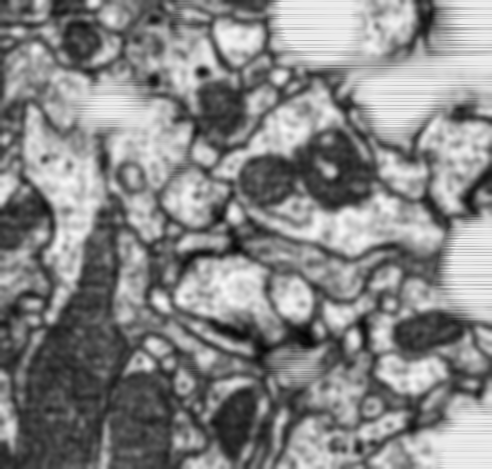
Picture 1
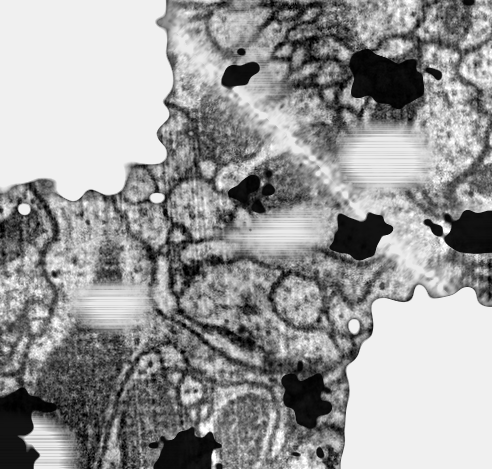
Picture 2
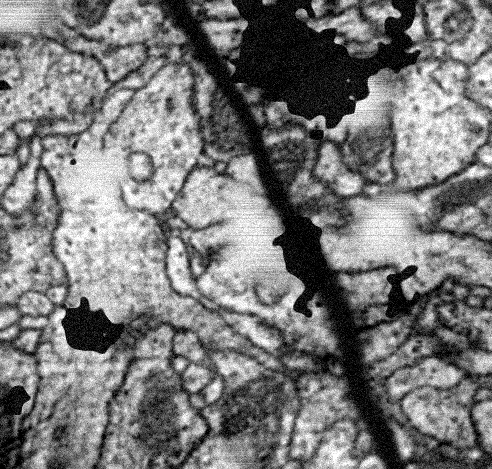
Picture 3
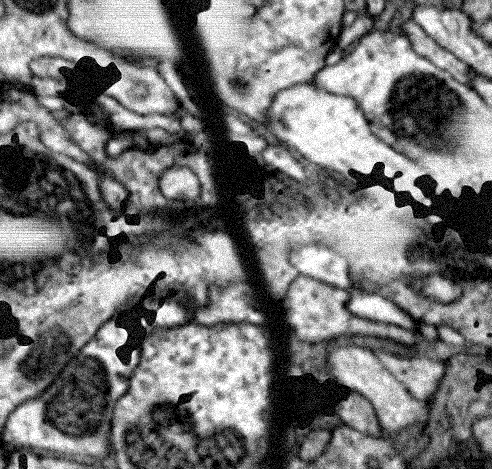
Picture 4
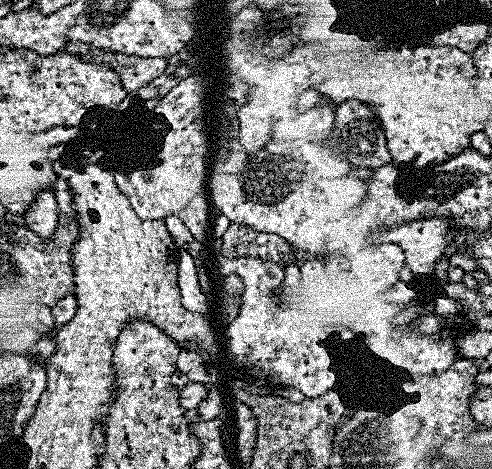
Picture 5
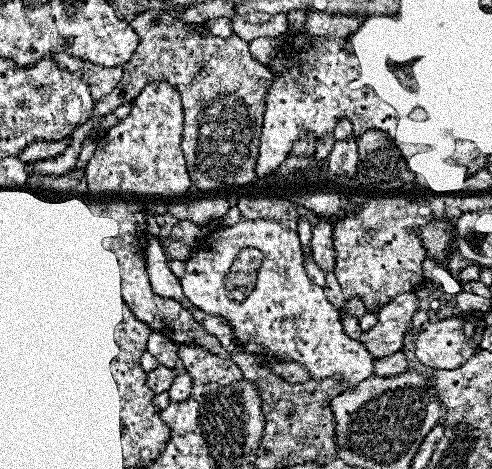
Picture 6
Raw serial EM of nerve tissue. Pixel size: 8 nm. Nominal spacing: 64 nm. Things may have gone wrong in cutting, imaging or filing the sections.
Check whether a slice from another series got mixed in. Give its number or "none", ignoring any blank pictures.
4

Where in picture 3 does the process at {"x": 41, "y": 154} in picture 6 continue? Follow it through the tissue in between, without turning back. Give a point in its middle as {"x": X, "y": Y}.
{"x": 26, "y": 130}

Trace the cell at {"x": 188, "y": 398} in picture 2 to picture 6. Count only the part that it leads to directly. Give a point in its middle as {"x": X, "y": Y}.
{"x": 160, "y": 381}

